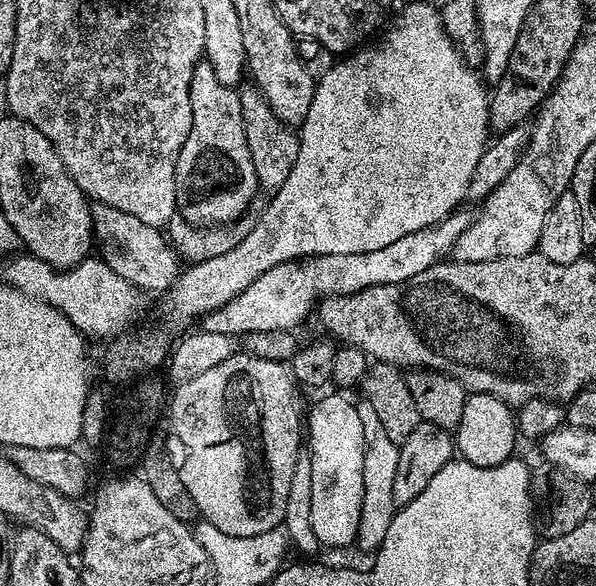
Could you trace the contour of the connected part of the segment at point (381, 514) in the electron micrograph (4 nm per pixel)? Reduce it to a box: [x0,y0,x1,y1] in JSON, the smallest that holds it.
[354,401,400,552]

